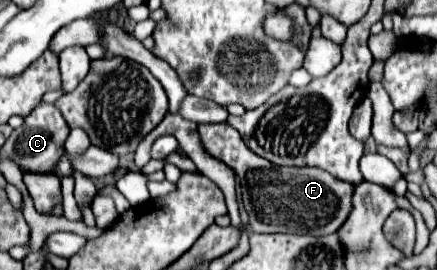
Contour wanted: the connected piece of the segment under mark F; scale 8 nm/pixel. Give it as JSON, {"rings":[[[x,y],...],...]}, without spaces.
{"rings":[[[204,123],[198,127],[208,153],[224,161],[240,179],[242,201],[250,215],[254,233],[292,233],[292,235],[330,235],[342,227],[350,213],[350,193],[354,185],[340,181],[318,167],[278,167],[250,153],[236,129],[226,123]]]}

